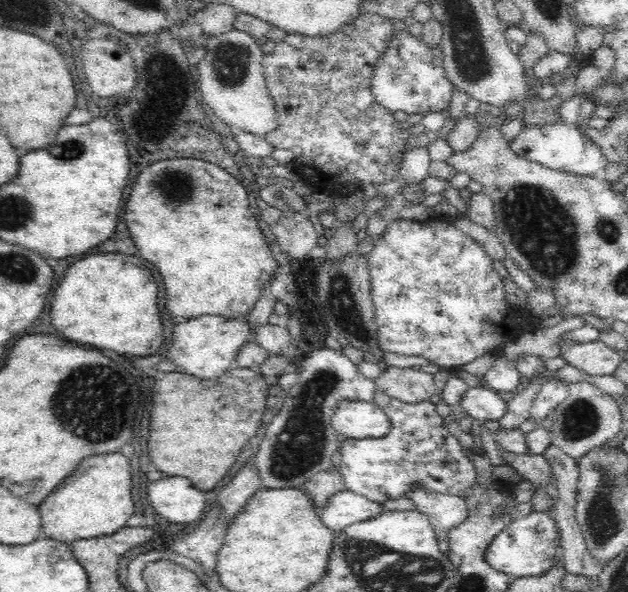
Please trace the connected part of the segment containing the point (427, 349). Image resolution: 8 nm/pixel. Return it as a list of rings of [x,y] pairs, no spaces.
[[[432,213],[424,221],[413,221],[397,219],[388,222],[386,230],[375,240],[374,248],[366,255],[367,267],[371,282],[371,301],[374,309],[374,322],[377,326],[377,339],[379,348],[382,352],[397,352],[406,356],[422,356],[431,364],[440,366],[442,369],[459,369],[461,365],[468,364],[477,357],[488,353],[494,353],[503,344],[510,342],[518,334],[524,333],[534,328],[542,329],[541,321],[527,313],[522,308],[510,306],[506,300],[506,291],[504,291],[504,283],[500,274],[494,269],[492,259],[486,254],[482,245],[478,244],[470,235],[456,229],[453,221],[440,218],[440,216]]]

